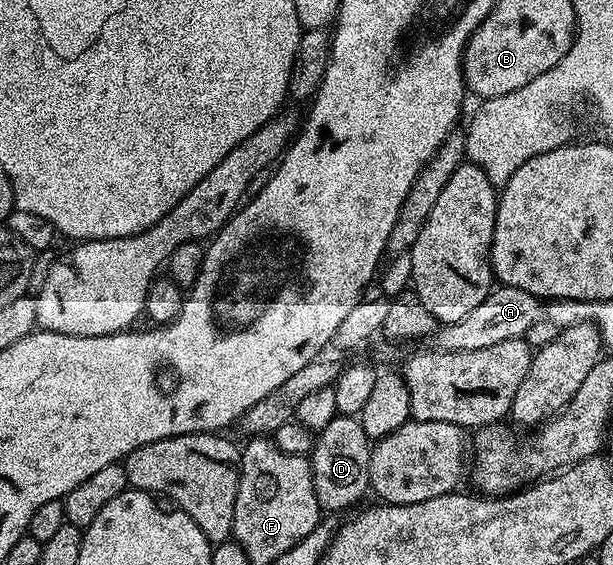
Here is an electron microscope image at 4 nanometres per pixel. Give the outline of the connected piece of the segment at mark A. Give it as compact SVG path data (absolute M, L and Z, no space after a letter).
M502 284L488 292L487 298L461 320L440 325L433 335L433 346L445 352L477 352L477 348L489 348L489 344L501 344L501 340L526 338L529 328L545 316L544 303L525 288L513 288Z

